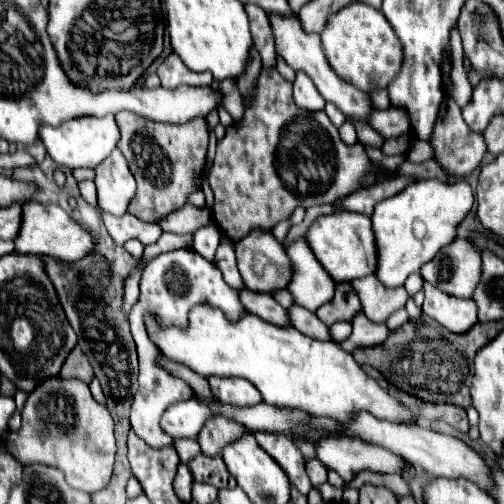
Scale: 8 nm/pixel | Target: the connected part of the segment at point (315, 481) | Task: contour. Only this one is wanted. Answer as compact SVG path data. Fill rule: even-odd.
M307 460L305 470L307 470L307 476L309 476L313 486L319 486L319 484L327 482L327 468L319 460Z

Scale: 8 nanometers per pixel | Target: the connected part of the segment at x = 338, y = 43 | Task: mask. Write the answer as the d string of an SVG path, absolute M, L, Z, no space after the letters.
M355 2L337 14L331 14L321 32L321 42L325 58L335 74L363 92L387 88L401 66L401 42L397 40L393 28L379 10L363 2Z

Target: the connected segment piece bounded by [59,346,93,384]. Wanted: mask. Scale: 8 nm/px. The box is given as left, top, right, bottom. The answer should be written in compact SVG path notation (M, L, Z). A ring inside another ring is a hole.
M73 348L73 352L67 356L61 372L59 372L61 378L79 378L81 382L85 384L91 384L93 380L93 368L87 360L87 356L81 352L81 348Z

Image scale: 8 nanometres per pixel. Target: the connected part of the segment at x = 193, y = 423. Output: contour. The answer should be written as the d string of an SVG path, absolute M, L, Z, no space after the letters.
M185 400L171 404L161 416L161 430L173 438L193 438L197 428L209 420L211 412L197 400Z

